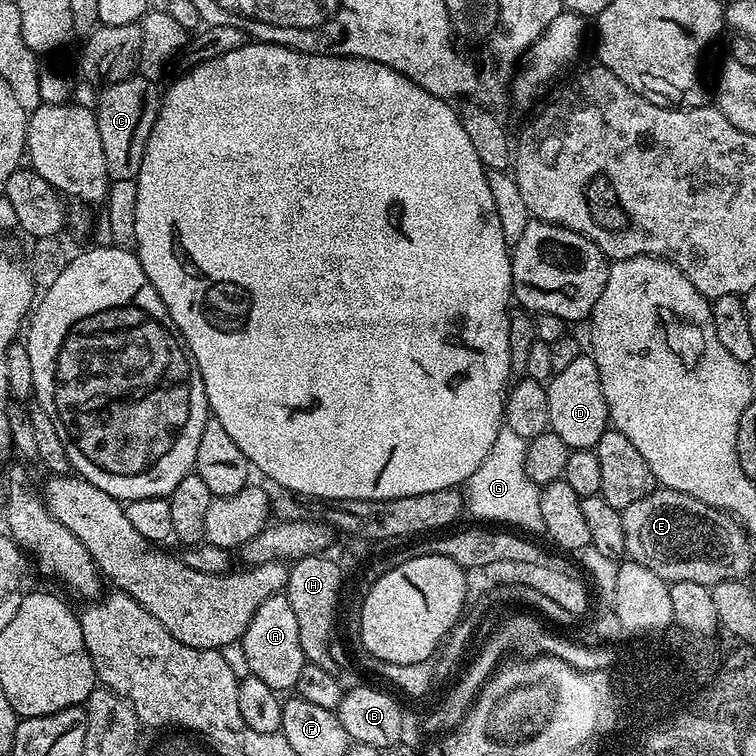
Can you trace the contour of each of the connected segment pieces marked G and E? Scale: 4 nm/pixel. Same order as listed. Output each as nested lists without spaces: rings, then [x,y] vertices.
[[[507,426],[501,427],[498,438],[494,438],[494,446],[490,446],[484,457],[482,466],[478,466],[478,470],[474,470],[474,474],[466,482],[466,508],[480,519],[477,521],[487,522],[492,526],[507,526],[524,534],[543,533],[541,485],[530,482],[526,474],[524,463],[527,445],[528,441],[514,434],[514,430]]]
[[[658,488],[646,498],[640,498],[633,505],[621,511],[623,534],[626,537],[625,555],[636,564],[653,570],[660,578],[674,581],[699,582],[712,587],[718,582],[741,580],[749,577],[754,566],[753,541],[743,527],[731,515],[706,506],[690,495],[669,488]]]

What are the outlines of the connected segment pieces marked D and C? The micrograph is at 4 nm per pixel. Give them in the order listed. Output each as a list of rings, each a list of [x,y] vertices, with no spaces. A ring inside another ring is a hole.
[[[582,354],[578,358],[574,358],[574,362],[570,362],[570,366],[566,366],[566,370],[555,373],[551,378],[553,380],[547,381],[546,384],[548,405],[550,406],[549,429],[556,432],[558,438],[562,438],[562,442],[566,442],[569,450],[578,448],[595,449],[598,438],[602,438],[602,434],[609,431],[610,428],[606,398],[602,394],[602,382],[598,378],[598,366],[593,362],[591,355]]]
[[[133,74],[127,80],[109,84],[103,89],[100,101],[94,104],[98,122],[98,138],[102,140],[102,154],[106,156],[106,170],[112,180],[135,180],[142,166],[142,154],[150,138],[156,116],[160,113],[162,92],[157,81],[145,80],[139,74]]]

